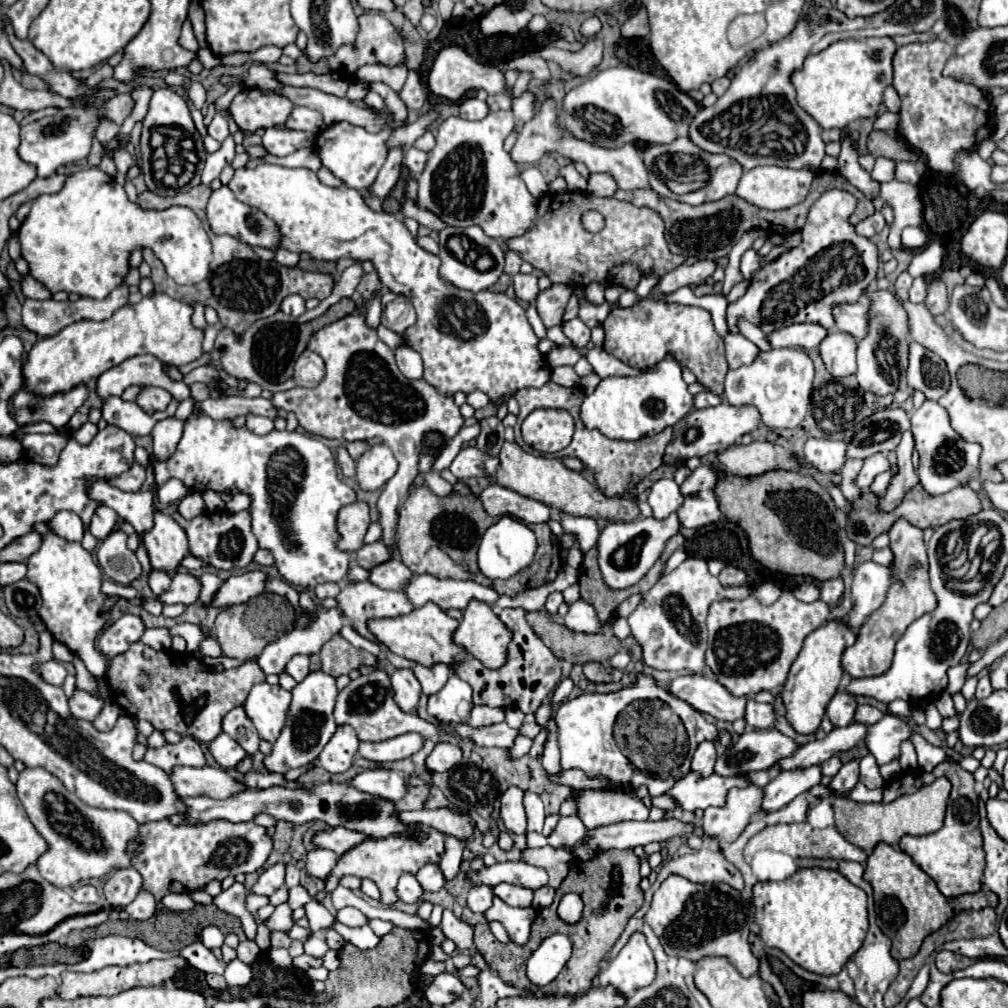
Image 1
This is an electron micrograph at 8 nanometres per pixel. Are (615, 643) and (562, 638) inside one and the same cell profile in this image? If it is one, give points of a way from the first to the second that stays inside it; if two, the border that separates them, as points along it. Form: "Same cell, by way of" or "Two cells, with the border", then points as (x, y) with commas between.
Same cell, by way of (589, 647)

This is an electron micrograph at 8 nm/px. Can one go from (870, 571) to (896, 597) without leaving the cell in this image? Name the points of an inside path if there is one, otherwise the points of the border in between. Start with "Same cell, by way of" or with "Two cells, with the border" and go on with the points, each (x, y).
Two cells, with the border (856, 631), (859, 631), (861, 626), (869, 619), (869, 616), (883, 605), (889, 588), (896, 582), (891, 565)

